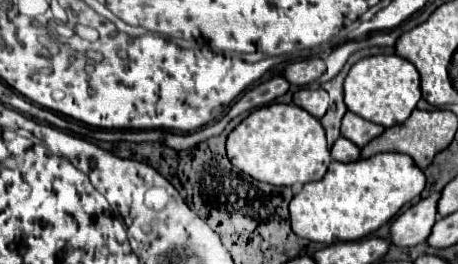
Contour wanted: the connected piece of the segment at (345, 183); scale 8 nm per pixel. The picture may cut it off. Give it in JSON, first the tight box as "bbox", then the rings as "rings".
{"bbox":[291,152,425,244],"rings":[[[385,152],[347,164],[333,160],[323,180],[305,184],[291,200],[291,228],[297,236],[319,244],[359,240],[387,224],[401,206],[419,196],[423,188],[425,174],[407,154]]]}

